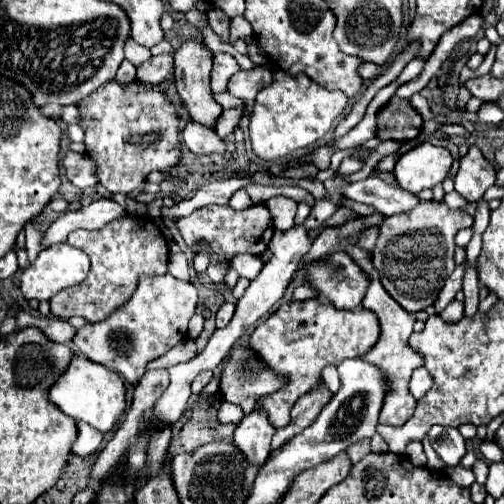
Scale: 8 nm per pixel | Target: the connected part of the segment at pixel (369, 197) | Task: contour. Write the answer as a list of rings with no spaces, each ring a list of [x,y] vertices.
[[[371,173],[367,179],[357,181],[343,189],[343,193],[359,203],[375,207],[379,213],[393,215],[393,213],[405,213],[413,209],[421,199],[417,195],[411,195],[399,187],[393,187],[379,179],[375,173]]]

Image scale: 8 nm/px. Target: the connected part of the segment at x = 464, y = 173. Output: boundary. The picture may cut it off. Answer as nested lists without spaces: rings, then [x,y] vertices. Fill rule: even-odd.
[[[471,147],[469,153],[459,159],[459,163],[461,167],[455,177],[455,191],[467,201],[479,201],[497,181],[495,167],[483,157],[479,147]]]

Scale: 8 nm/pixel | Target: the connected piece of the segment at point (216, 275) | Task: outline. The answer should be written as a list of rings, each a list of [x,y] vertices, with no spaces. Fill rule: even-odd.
[[[207,205],[207,207],[201,207],[201,209],[193,211],[187,217],[175,219],[175,227],[179,229],[181,237],[185,239],[185,243],[189,247],[199,239],[205,239],[209,243],[211,263],[207,267],[207,275],[211,277],[213,283],[223,281],[225,271],[229,269],[229,261],[237,253],[259,255],[259,253],[263,253],[267,249],[267,243],[269,243],[269,239],[273,235],[271,215],[269,215],[269,209],[265,205],[251,205],[251,207],[243,209],[243,211],[235,211],[229,205]]]

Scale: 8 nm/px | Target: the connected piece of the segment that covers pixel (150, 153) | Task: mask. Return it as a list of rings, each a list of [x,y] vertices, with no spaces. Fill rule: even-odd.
[[[107,81],[95,93],[91,93],[85,101],[79,103],[83,121],[79,123],[85,131],[87,155],[97,163],[99,183],[111,193],[129,195],[139,187],[139,183],[151,171],[165,171],[179,161],[179,127],[177,127],[177,109],[167,101],[161,87],[141,87],[137,81],[123,87],[115,81]]]

